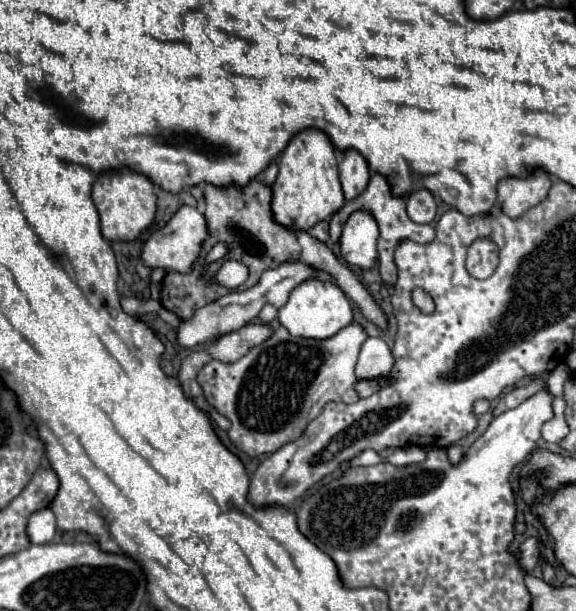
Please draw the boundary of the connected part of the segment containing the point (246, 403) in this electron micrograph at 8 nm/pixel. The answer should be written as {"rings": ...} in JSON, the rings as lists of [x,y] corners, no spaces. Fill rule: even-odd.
{"rings":[[[351,323],[345,329],[341,329],[335,337],[317,341],[317,339],[303,339],[303,337],[291,337],[285,327],[279,327],[267,341],[253,347],[245,357],[241,357],[235,363],[221,363],[221,361],[209,361],[197,375],[199,385],[205,391],[207,401],[231,421],[229,439],[243,449],[247,455],[263,455],[273,453],[281,445],[295,441],[305,431],[307,423],[315,419],[321,409],[331,401],[343,401],[343,403],[355,403],[359,399],[355,391],[355,363],[359,349],[363,341],[367,339],[365,331]]]}

